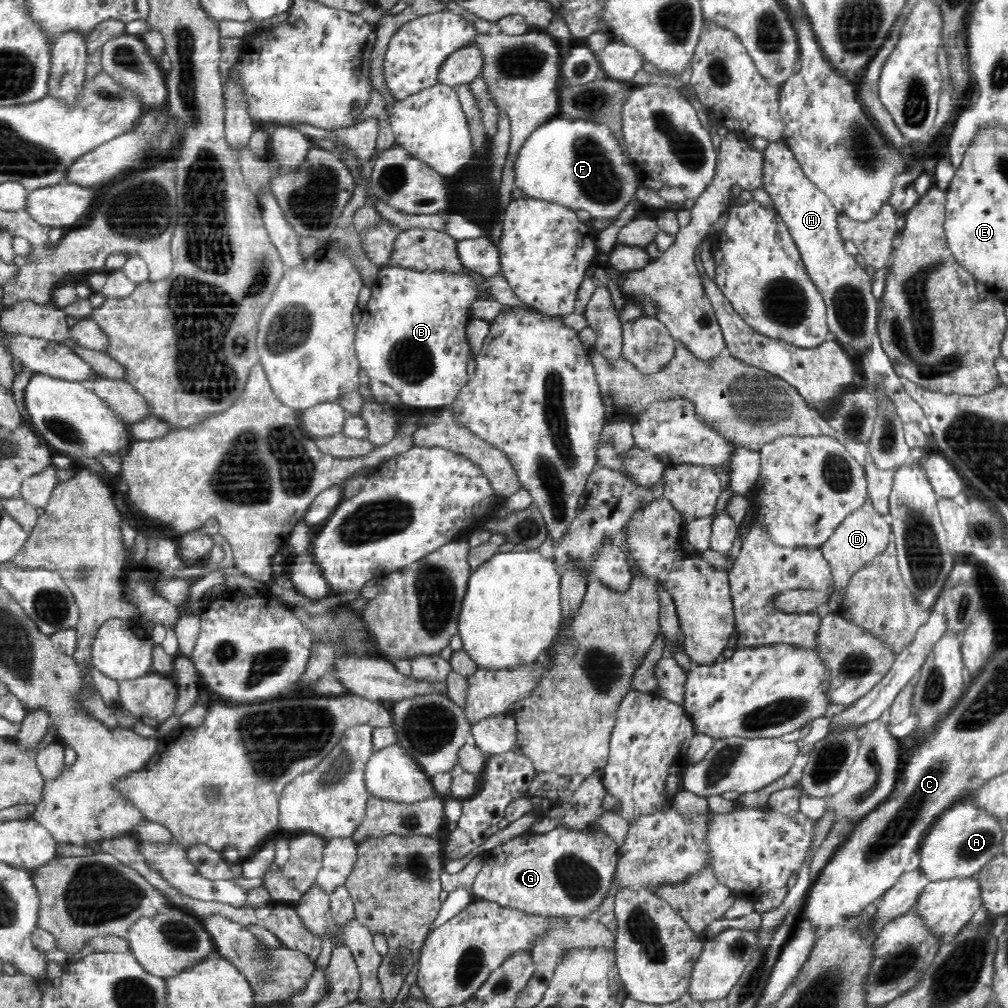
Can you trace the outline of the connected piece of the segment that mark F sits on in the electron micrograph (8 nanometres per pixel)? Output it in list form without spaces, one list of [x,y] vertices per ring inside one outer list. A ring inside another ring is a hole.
[[[561,115],[556,116],[554,119],[550,119],[545,124],[542,124],[542,126],[537,130],[534,130],[532,134],[528,135],[528,138],[523,142],[520,154],[517,156],[518,159],[515,164],[515,184],[517,188],[520,188],[522,192],[525,192],[525,197],[548,202],[557,202],[558,204],[567,206],[575,211],[582,209],[590,213],[594,220],[614,221],[617,218],[616,216],[626,208],[626,205],[635,198],[634,194],[636,194],[636,189],[640,185],[637,174],[634,172],[634,169],[632,169],[632,166],[629,163],[629,158],[626,155],[625,150],[620,146],[616,135],[614,135],[604,124],[599,124],[598,122],[594,123],[589,122],[588,120],[568,120]]]

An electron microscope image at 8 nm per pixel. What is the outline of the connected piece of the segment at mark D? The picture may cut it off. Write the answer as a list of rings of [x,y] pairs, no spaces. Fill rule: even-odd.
[[[867,498],[864,506],[849,514],[841,525],[831,534],[831,537],[820,547],[822,554],[830,564],[834,578],[833,594],[837,600],[846,598],[846,586],[850,580],[873,561],[879,554],[882,554],[890,542],[891,528],[884,522],[882,514],[878,514],[873,502]]]

